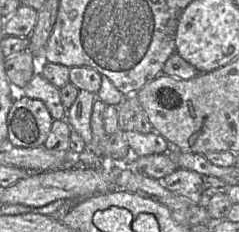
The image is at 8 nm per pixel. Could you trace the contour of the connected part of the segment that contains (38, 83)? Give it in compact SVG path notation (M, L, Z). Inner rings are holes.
M36 73L26 87L19 91L32 99L41 100L55 120L66 119L67 110L61 101L60 89Z

